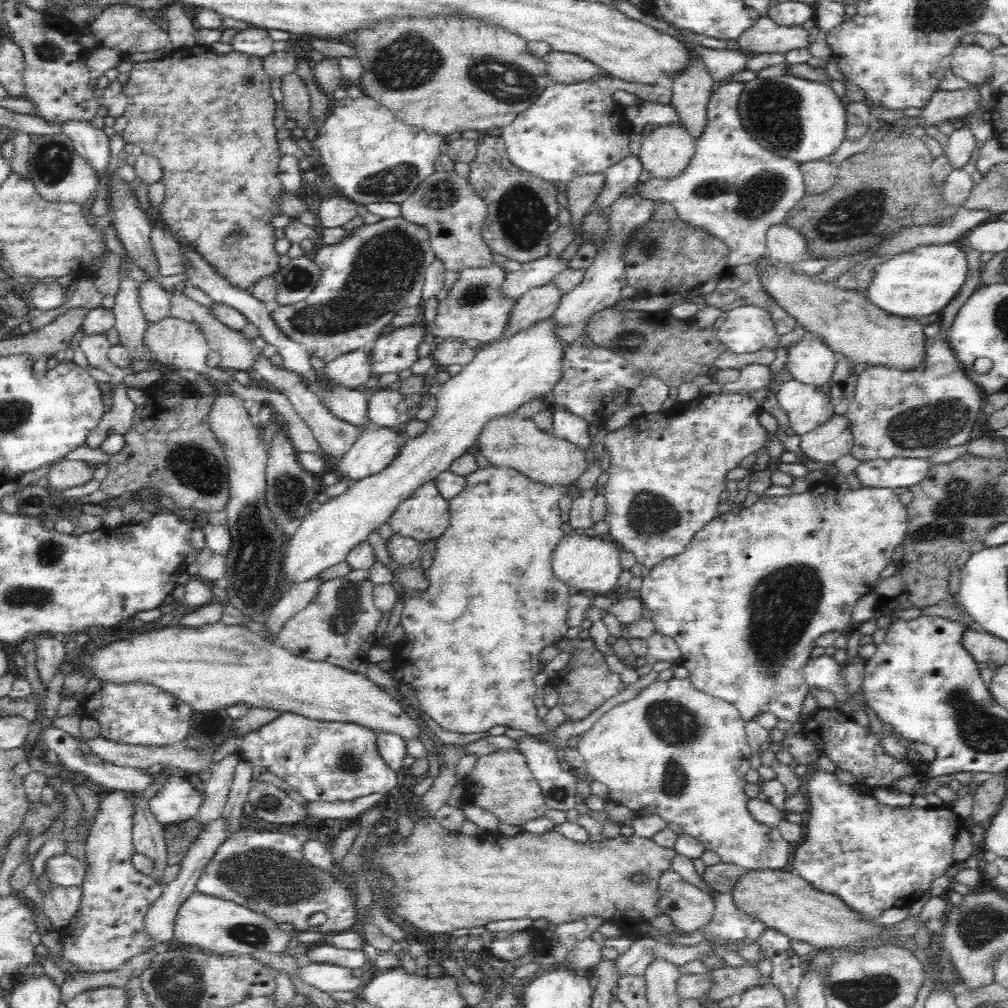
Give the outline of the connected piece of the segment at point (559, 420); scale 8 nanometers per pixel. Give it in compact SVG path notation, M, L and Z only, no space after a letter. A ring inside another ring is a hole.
M554 407L552 432L578 447L583 454L589 451L591 443L587 427L588 423L584 419L565 408Z

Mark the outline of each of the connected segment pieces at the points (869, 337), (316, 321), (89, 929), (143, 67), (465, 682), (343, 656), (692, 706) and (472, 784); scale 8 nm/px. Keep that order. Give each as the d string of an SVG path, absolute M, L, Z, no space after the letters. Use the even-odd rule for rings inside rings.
M772 262L761 276L761 284L765 291L784 309L791 314L798 325L802 325L822 339L832 352L842 355L854 364L865 364L867 367L884 366L902 371L923 371L927 359L927 338L924 334L924 326L910 318L890 315L882 309L874 306L868 298L856 293L854 289L838 289L833 282L814 283L812 277L796 275L784 268L784 263Z
M401 214L397 218L382 219L381 221L368 224L358 228L358 230L351 231L351 235L348 238L342 240L342 242L333 245L324 245L318 250L318 254L314 256L314 263L318 265L318 268L322 269L322 276L319 285L312 291L312 294L296 302L296 304L290 305L280 305L275 308L272 312L272 318L274 322L278 325L278 328L286 335L288 338L294 340L298 344L304 347L306 353L311 357L318 356L322 362L332 362L336 360L339 356L354 352L360 348L373 348L376 339L382 335L382 330L391 323L391 320L396 316L396 313L402 308L419 307L423 302L423 286L425 283L425 272L428 266L435 260L435 253L431 249L431 240L429 237L429 230L422 226L421 224L414 224L413 222L408 222Z
M111 791L99 804L95 821L85 840L88 867L84 882L81 884L83 888L81 903L78 912L58 932L63 941L63 958L75 963L82 972L113 972L124 966L130 958L154 946L144 930L144 916L152 906L152 902L160 896L163 886L150 875L144 875L134 868L132 859L138 853L133 845L135 806L135 796L129 794L129 791Z
M207 46L204 47L203 51L179 60L167 56L163 59L142 61L132 65L132 70L123 77L127 105L123 116L128 121L123 130L123 140L128 144L139 146L144 154L155 156L159 160L162 167L161 181L165 188L164 200L159 210L162 220L164 220L164 226L168 228L168 231L172 232L174 238L181 244L188 244L196 250L200 257L212 267L212 271L216 271L216 274L222 279L226 279L230 285L236 286L242 291L252 292L253 286L260 279L272 277L281 267L279 264L281 256L274 249L274 243L277 240L276 235L274 235L276 228L271 223L275 216L284 214L280 209L281 200L279 198L284 198L284 194L288 193L281 186L278 178L279 162L283 154L278 146L280 136L274 126L277 102L271 95L269 85L271 78L262 67L262 59L234 51L228 52L226 55L216 55ZM244 76L251 76L249 85L246 85Z
M480 468L468 478L468 488L464 494L456 496L450 500L450 528L444 532L440 539L435 540L437 553L433 558L431 567L424 570L424 578L429 582L429 588L426 591L412 590L408 592L405 598L404 610L400 615L400 624L404 628L404 634L401 638L400 649L397 654L398 668L400 668L402 684L410 684L418 699L419 708L424 710L440 728L450 732L460 732L460 734L474 734L474 732L486 732L495 726L505 724L509 728L518 728L525 730L528 735L544 735L549 728L540 720L536 713L534 705L534 695L537 686L534 684L534 677L542 670L540 653L544 647L554 645L561 637L566 634L570 628L566 621L566 614L569 609L568 602L569 586L562 582L553 573L552 559L556 547L564 540L562 532L563 520L566 518L559 510L559 500L567 495L568 488L564 486L543 486L529 480L526 476L514 472L508 468Z
M352 569L346 576L325 581L314 600L286 621L276 642L294 656L319 663L327 662L332 666L356 672L359 664L367 663L370 648L379 644L376 628L380 617L381 611L373 602L373 584L368 578L368 571Z
M672 677L666 682L654 681L641 691L636 698L615 706L612 710L603 714L588 732L581 735L577 751L584 761L583 772L587 778L605 784L608 789L607 800L620 804L620 806L626 806L634 812L636 817L658 815L667 824L674 822L684 830L684 833L697 838L706 849L714 851L720 857L722 863L735 864L747 871L782 870L788 864L788 858L792 853L790 851L791 844L784 840L778 828L768 828L758 823L756 819L752 819L752 815L748 811L749 798L746 797L744 792L744 786L747 783L744 776L750 769L751 746L748 743L745 720L742 720L740 713L733 704L694 688L689 677L683 679Z
M519 750L496 751L479 756L474 770L462 780L465 798L484 810L493 812L501 822L523 825L528 820L544 817L549 808L544 803L544 795L532 776L526 757Z

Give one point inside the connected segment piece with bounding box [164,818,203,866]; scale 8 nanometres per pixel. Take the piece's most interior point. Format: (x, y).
(178, 837)

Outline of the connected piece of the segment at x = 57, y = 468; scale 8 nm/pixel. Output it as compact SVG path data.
M64 459L51 466L47 478L52 490L69 491L92 480L94 471L94 464Z

